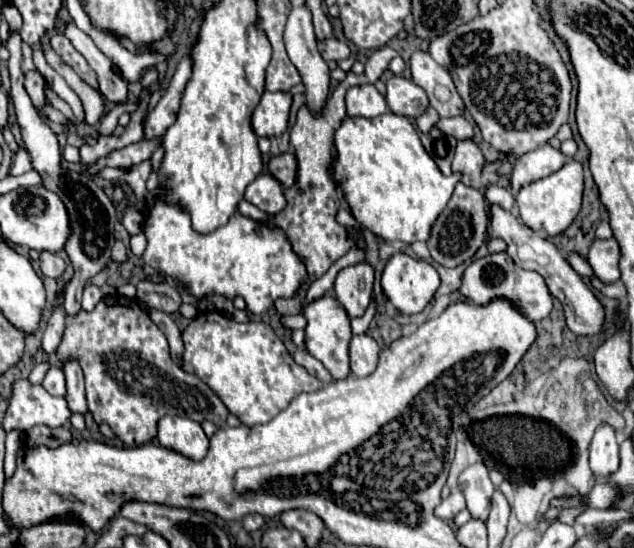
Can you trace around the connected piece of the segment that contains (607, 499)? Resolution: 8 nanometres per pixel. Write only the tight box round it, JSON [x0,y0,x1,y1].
[590,482,618,508]

